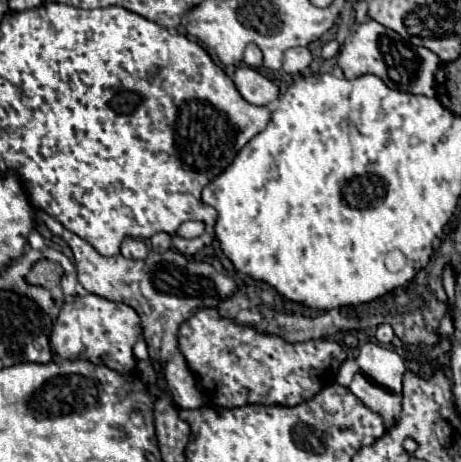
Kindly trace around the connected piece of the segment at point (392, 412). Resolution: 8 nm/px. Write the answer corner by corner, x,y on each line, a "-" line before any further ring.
356,373
350,387
348,387
368,409
374,409
384,419
386,429
398,423
398,413
402,411
402,397
398,393
390,393
374,381
370,381
364,373

